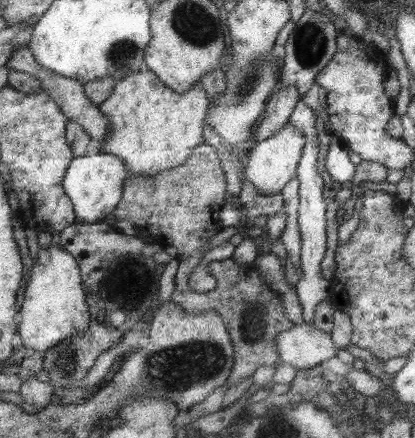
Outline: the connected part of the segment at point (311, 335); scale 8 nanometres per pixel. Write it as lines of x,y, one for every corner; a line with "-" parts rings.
304,322
294,325
290,330
278,333
277,338
274,338
274,348
278,352
278,363
286,362
296,371
316,367
320,362
332,358
340,350
332,343
330,334

